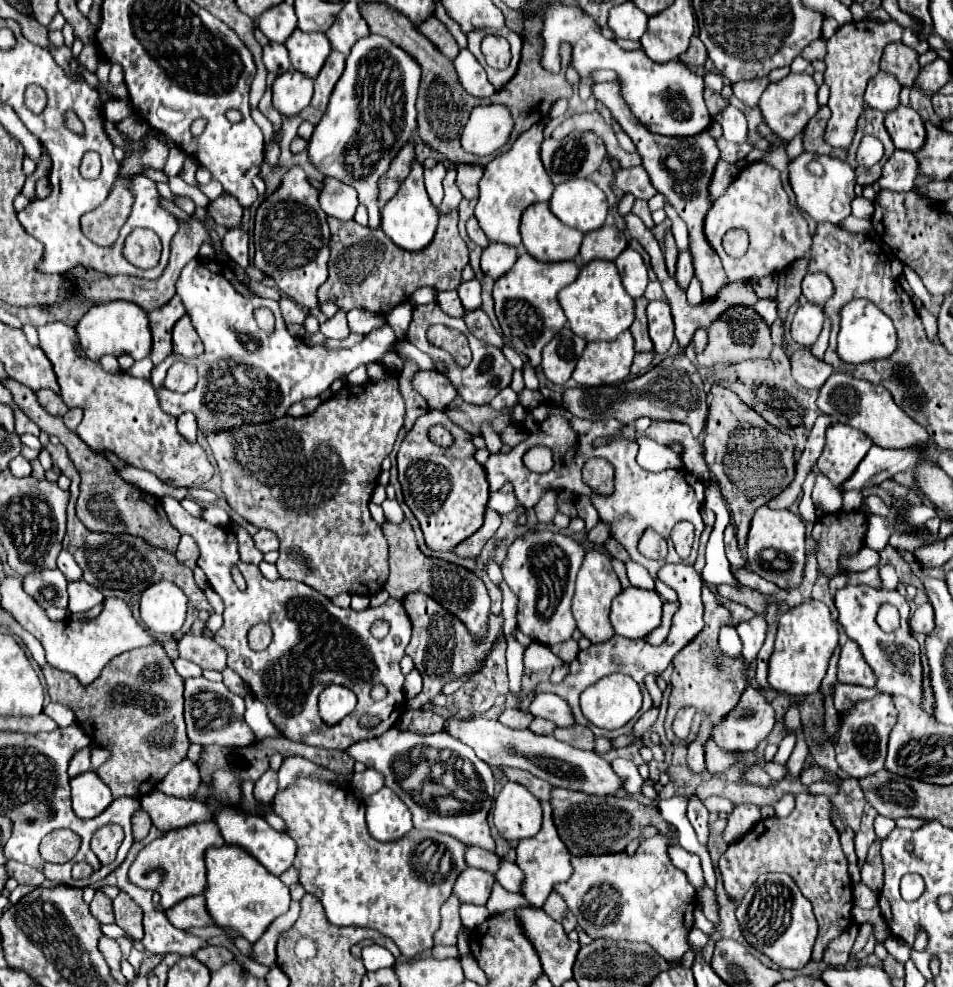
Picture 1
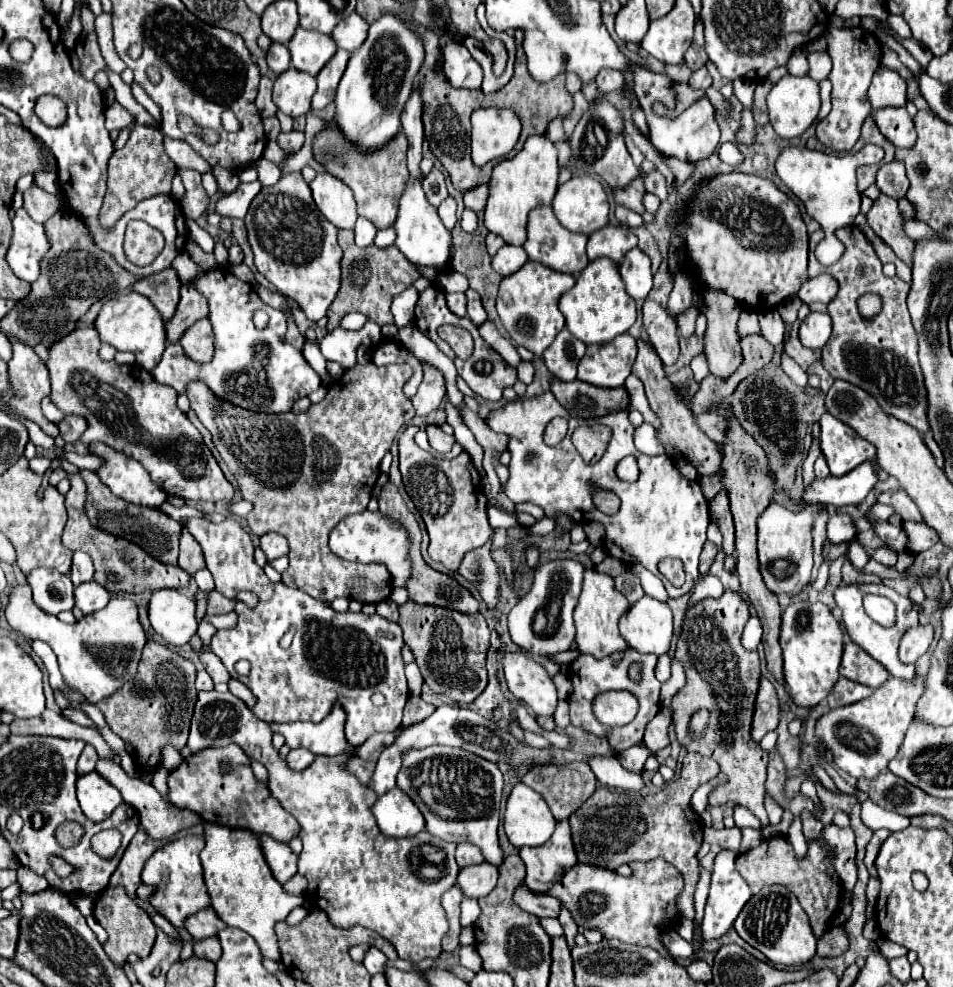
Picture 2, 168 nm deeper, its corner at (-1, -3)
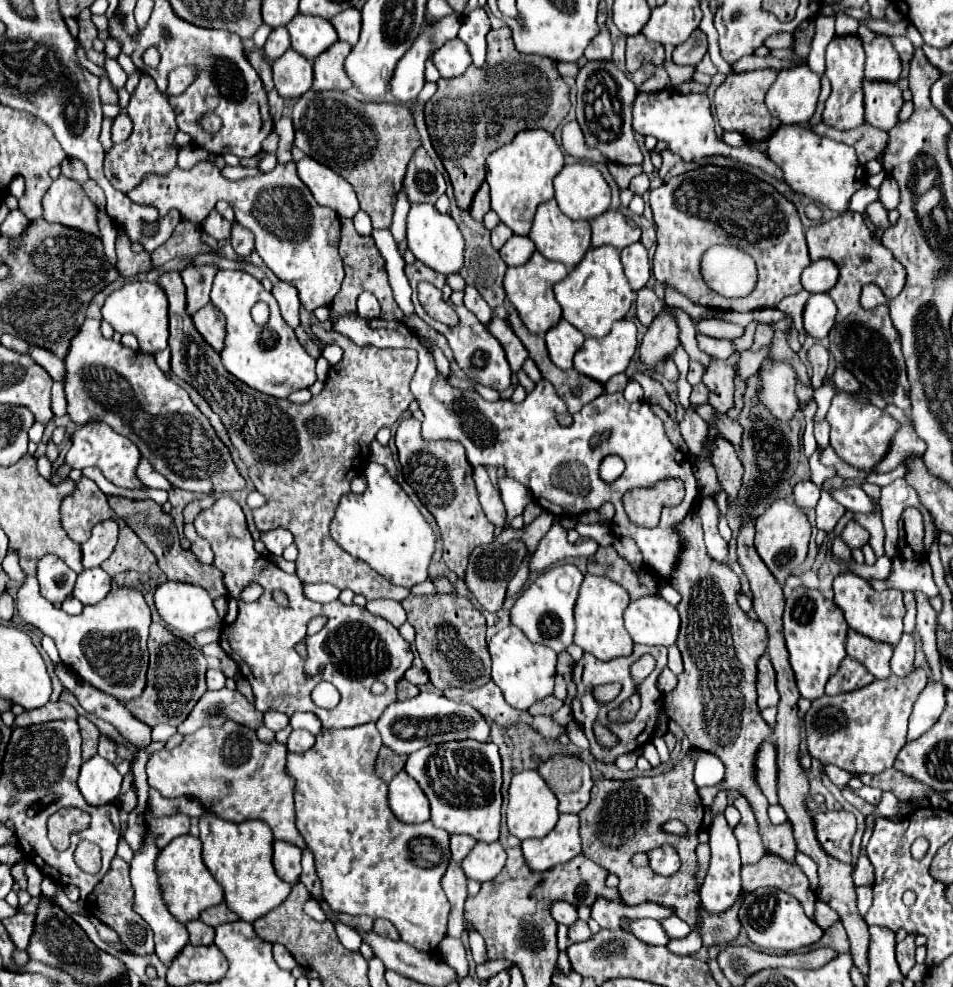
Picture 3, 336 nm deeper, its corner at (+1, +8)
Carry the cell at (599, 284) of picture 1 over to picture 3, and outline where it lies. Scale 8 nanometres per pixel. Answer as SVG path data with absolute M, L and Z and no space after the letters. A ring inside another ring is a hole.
M599 246L591 248L581 264L577 264L567 278L563 278L555 286L555 298L563 308L563 318L571 322L575 328L579 328L587 338L603 338L609 334L613 322L625 318L629 312L635 292L631 290L621 262L619 262L619 250L613 246Z

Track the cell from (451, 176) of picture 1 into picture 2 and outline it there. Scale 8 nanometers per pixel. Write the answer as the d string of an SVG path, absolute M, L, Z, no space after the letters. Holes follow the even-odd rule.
M447 197L447 199L439 205L439 217L441 217L441 221L445 223L445 227L447 227L447 229L453 229L453 225L457 223L455 209L457 209L457 205L455 205L453 197Z

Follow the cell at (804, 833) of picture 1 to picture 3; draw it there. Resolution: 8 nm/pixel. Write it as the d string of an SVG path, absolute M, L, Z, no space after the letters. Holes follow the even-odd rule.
M767 852L757 864L749 864L749 866L745 864L741 868L741 880L745 892L757 890L761 886L775 886L795 896L809 918L815 912L817 892L811 890L809 878L801 872L797 864L789 864L787 860L781 860L781 856L771 856Z

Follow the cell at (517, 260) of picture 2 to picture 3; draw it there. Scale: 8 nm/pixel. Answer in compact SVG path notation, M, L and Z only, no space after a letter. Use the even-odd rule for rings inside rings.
M515 234L505 242L505 248L501 248L499 254L507 266L519 266L529 260L533 250L535 250L535 244L527 236Z

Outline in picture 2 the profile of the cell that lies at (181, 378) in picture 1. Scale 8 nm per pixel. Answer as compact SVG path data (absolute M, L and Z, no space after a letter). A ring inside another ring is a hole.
M95 327L75 329L61 341L57 341L49 349L49 379L51 379L51 401L63 411L63 415L81 415L87 419L87 429L81 435L81 441L93 443L101 441L125 455L131 455L147 471L151 479L165 489L165 493L177 495L181 499L191 501L231 501L235 495L235 487L225 479L219 463L203 443L197 427L187 419L183 411L177 407L177 391L169 385L161 385L153 379L149 371L139 365L117 365L115 361L101 361L99 357L99 333Z

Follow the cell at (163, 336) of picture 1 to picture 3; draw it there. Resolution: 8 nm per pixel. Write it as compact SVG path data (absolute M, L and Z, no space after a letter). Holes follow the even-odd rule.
M187 266L181 272L183 284L187 288L187 312L191 312L191 316L209 302L215 272L215 266Z

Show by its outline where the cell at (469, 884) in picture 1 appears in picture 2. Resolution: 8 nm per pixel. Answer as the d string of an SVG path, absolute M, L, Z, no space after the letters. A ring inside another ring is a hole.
M485 861L485 863L461 869L457 877L457 885L461 887L465 897L479 899L493 891L493 887L497 885L497 877L499 877L499 869Z

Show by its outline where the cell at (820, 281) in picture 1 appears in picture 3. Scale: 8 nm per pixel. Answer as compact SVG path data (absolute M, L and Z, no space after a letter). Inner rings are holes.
M817 260L811 262L811 266L807 266L801 274L801 282L803 288L807 292L829 292L839 278L839 268L835 266L835 262L831 260Z

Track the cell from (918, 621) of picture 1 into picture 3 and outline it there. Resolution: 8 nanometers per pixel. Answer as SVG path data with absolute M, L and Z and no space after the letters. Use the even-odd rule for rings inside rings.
M903 634L899 644L893 648L893 658L891 658L891 670L897 676L905 676L913 670L913 656L915 656L915 636L913 634Z

